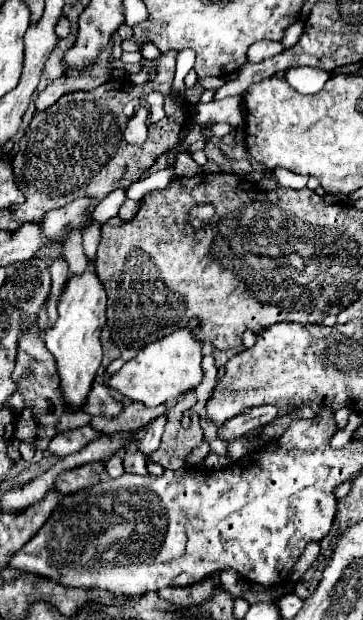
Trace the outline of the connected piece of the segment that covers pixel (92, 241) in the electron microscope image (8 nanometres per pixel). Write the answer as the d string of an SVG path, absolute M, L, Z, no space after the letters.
M91 222L87 228L83 228L83 248L87 258L91 260L91 268L95 268L93 260L95 260L95 252L99 246L99 238L101 238L101 224L99 222Z

